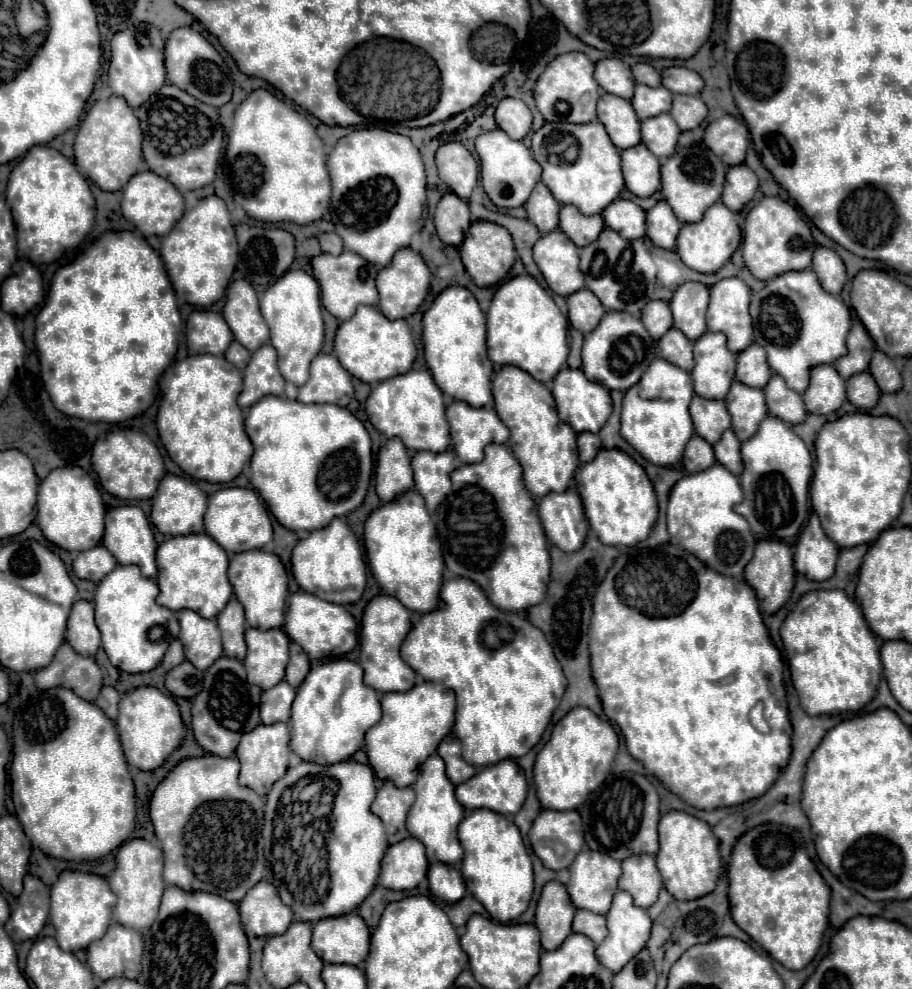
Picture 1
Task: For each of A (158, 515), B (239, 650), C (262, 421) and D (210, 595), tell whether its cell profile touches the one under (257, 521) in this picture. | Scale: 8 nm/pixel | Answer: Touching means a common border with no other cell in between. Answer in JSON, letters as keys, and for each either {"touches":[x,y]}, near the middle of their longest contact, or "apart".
{"A":{"touches":[204,513]},"B":"apart","C":{"touches":[262,500]},"D":{"touches":[217,543]}}

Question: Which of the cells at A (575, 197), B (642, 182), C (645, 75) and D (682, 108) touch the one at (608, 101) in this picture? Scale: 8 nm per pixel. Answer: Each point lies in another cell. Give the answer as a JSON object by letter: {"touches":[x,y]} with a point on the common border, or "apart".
{"A":{"touches":[608,135]},"B":{"touches":[631,146]},"C":"apart","D":"apart"}

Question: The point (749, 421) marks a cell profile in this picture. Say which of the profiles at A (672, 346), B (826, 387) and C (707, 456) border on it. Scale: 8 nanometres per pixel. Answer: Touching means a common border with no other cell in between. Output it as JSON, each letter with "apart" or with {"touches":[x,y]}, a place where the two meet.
{"A":"apart","B":"apart","C":"apart"}

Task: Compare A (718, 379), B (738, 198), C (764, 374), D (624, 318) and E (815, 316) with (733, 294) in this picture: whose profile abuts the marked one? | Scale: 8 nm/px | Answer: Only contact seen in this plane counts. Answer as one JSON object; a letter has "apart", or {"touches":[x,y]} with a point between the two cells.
{"A":{"touches":[726,339]},"B":"apart","C":{"touches":[745,348]},"D":"apart","E":{"touches":[751,317]}}

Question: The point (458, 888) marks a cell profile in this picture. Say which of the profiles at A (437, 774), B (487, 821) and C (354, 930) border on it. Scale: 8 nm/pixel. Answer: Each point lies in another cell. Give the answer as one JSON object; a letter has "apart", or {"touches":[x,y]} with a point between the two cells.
{"A":{"touches":[444,863]},"B":{"touches":[462,878]},"C":"apart"}

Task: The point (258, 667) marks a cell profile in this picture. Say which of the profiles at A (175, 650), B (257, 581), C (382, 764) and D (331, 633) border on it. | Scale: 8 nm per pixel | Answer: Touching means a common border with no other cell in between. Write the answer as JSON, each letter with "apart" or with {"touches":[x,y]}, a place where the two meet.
{"A":"apart","B":{"touches":[263,629]},"C":"apart","D":{"touches":[286,633]}}

